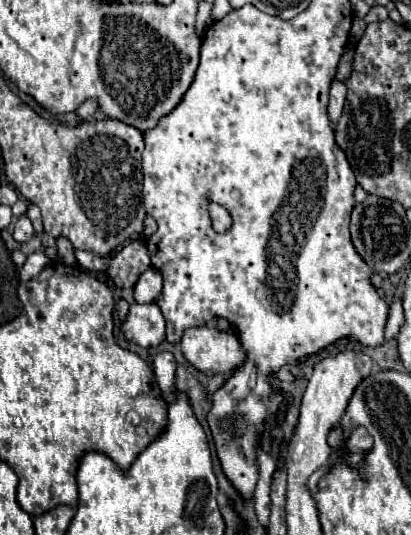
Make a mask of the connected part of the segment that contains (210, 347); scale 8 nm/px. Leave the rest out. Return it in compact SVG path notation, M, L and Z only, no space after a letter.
M210 327L186 329L180 347L186 361L206 377L232 371L244 361L244 351L236 335Z

